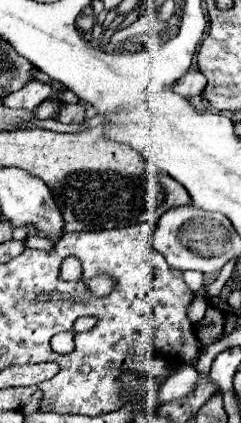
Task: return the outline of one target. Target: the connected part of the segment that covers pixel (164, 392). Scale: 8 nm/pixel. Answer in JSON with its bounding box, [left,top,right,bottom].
[158,365,198,405]

